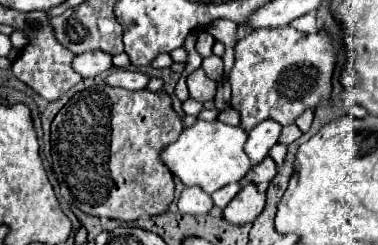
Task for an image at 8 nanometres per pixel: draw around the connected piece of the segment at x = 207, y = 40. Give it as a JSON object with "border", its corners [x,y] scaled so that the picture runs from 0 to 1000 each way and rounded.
{"border":[[[534,127],[534,135],[524,143],[524,167],[519,167],[519,208],[524,208],[534,233],[556,233],[566,176],[571,176],[571,159],[566,159],[550,127]]]}

